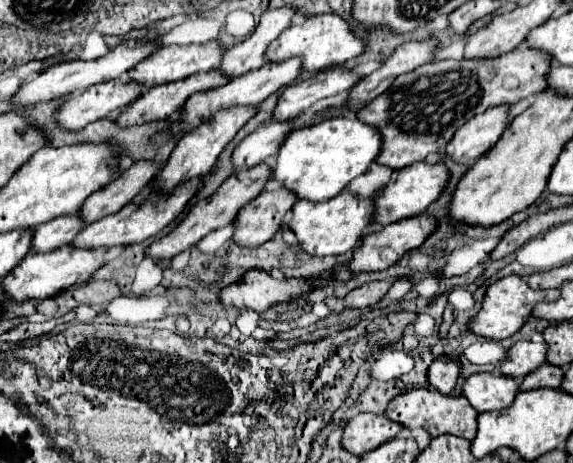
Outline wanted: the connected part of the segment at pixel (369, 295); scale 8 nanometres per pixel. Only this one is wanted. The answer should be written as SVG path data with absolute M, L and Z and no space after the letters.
M391 277L391 279L385 279L385 281L371 281L359 289L353 289L351 295L347 293L347 297L343 299L329 299L329 305L333 311L341 311L343 307L347 309L363 309L363 307L371 307L375 303L379 303L387 291L391 289L391 285L395 281L399 281L401 277Z

